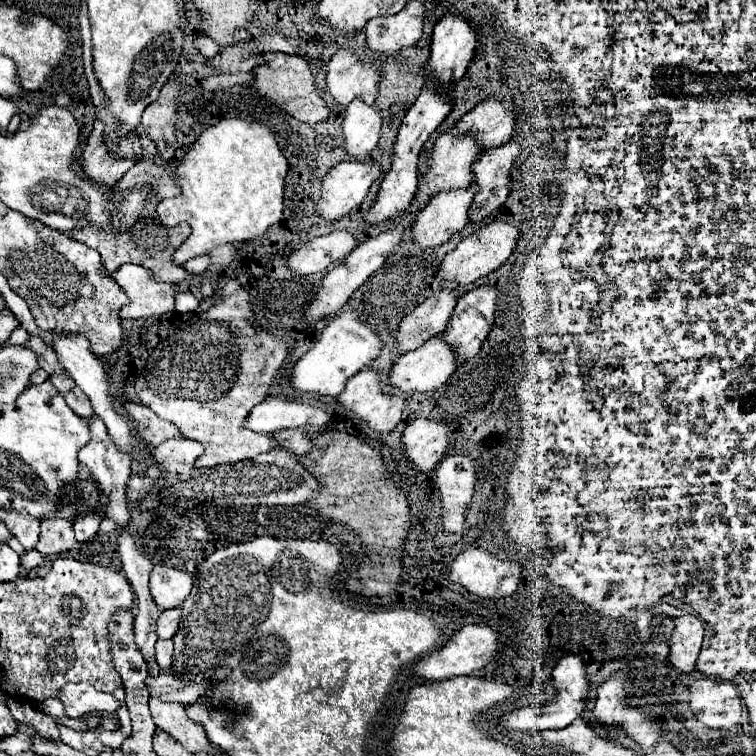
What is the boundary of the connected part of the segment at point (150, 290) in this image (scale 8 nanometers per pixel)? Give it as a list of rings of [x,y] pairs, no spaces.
[[[123,265],[111,273],[111,279],[125,291],[129,305],[119,309],[121,319],[159,317],[175,309],[175,285],[157,283],[143,267]]]

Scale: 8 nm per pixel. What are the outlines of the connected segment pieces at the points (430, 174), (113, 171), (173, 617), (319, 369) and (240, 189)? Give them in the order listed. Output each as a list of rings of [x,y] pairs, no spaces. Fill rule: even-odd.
[[[441,135],[435,141],[435,147],[431,151],[431,157],[427,161],[427,171],[419,181],[417,193],[413,197],[413,203],[409,207],[411,213],[423,209],[433,195],[441,193],[441,191],[451,191],[451,189],[467,189],[473,181],[471,175],[471,165],[475,163],[475,159],[481,155],[479,145],[475,143],[475,137],[449,137],[449,135]]]
[[[95,121],[95,127],[87,137],[87,145],[83,147],[79,161],[83,165],[87,179],[103,187],[113,187],[127,173],[127,169],[135,165],[135,159],[109,157],[107,147],[103,147],[101,143],[101,133],[103,133],[103,123]]]
[[[179,609],[163,611],[157,619],[157,637],[159,639],[171,639],[177,631],[177,623],[179,623]]]
[[[343,307],[335,315],[335,319],[321,331],[321,339],[295,363],[289,375],[289,383],[295,391],[301,393],[337,397],[343,391],[345,381],[367,367],[373,357],[377,357],[381,345],[381,337],[361,321],[361,313],[355,307]]]
[[[223,119],[211,127],[207,127],[195,143],[191,143],[185,155],[179,159],[175,167],[175,177],[179,179],[181,193],[173,199],[163,199],[157,205],[157,217],[163,225],[175,227],[179,223],[191,225],[191,235],[187,243],[179,247],[173,255],[175,265],[183,265],[185,261],[207,255],[217,245],[225,243],[243,243],[261,237],[271,225],[281,221],[283,215],[283,181],[287,175],[287,159],[283,157],[273,133],[261,123],[249,123],[243,119]]]

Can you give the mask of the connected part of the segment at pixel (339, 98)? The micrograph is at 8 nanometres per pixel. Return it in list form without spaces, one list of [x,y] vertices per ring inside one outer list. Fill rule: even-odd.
[[[341,49],[327,65],[325,89],[343,107],[353,99],[371,105],[377,95],[377,83],[379,69],[369,61],[361,63],[353,49]]]

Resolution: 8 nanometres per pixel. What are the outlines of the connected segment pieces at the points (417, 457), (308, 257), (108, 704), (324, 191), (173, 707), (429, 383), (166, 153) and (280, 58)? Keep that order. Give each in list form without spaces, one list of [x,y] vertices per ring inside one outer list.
[[[417,419],[409,423],[401,437],[407,463],[419,471],[431,471],[441,459],[449,445],[449,433],[443,423],[429,419]]]
[[[333,231],[315,239],[309,239],[287,257],[287,267],[301,277],[327,271],[335,261],[347,257],[357,245],[357,239],[347,231]]]
[[[67,683],[59,691],[59,701],[65,707],[67,717],[83,717],[87,713],[115,713],[119,703],[113,695],[101,693],[85,683]]]
[[[347,161],[347,163],[337,163],[322,181],[321,198],[315,205],[315,211],[319,217],[325,221],[335,221],[345,217],[351,209],[359,207],[361,201],[365,199],[369,187],[373,181],[379,179],[379,167],[373,163],[363,163],[363,161]]]
[[[157,697],[149,699],[149,707],[151,707],[151,717],[155,721],[155,725],[169,733],[173,739],[177,739],[189,753],[211,753],[213,747],[211,743],[205,739],[203,729],[199,729],[199,723],[193,723],[191,719],[187,719],[185,715],[185,705],[181,703],[163,703]]]
[[[433,337],[423,347],[409,351],[393,363],[389,373],[389,385],[401,393],[427,393],[439,389],[457,369],[455,355],[441,337]]]
[[[169,79],[169,83],[161,89],[157,101],[153,101],[141,117],[139,127],[135,129],[137,135],[147,135],[163,161],[171,161],[175,157],[175,123],[177,123],[177,97],[181,93],[181,87],[175,79]]]
[[[267,51],[263,53],[263,59],[265,63],[255,67],[251,73],[253,73],[253,81],[251,81],[251,87],[267,97],[273,105],[277,105],[281,111],[285,111],[287,115],[299,119],[299,121],[305,121],[305,123],[321,123],[329,117],[329,109],[325,105],[325,101],[319,97],[319,91],[315,87],[315,81],[313,81],[313,75],[309,71],[309,65],[303,57],[299,55],[289,55],[289,53],[273,53],[273,51]]]

